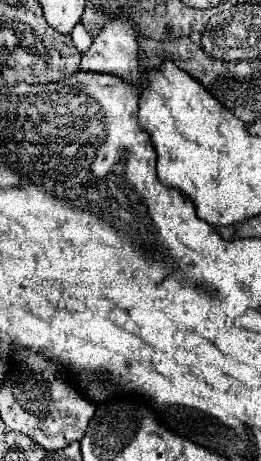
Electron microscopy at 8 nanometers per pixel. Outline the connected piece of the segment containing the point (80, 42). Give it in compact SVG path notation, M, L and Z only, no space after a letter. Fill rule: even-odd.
M80 22L80 24L76 24L74 26L74 30L72 30L72 40L74 40L74 46L82 52L82 50L88 50L88 46L90 46L90 42L92 42L92 36L88 34L88 30L84 28L84 24Z

